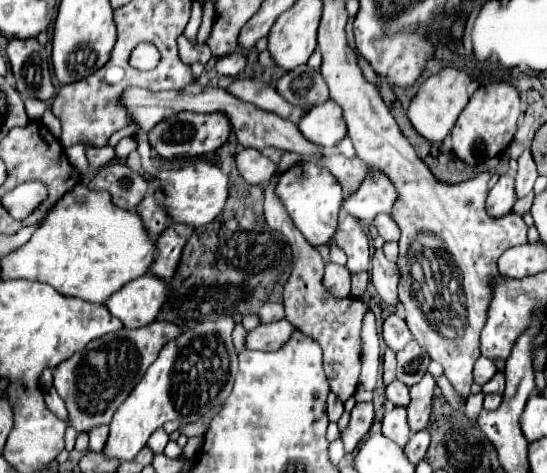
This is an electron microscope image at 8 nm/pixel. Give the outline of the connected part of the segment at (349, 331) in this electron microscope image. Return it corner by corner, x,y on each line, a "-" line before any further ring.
277,172
277,176
265,186
265,220
273,230
285,236
285,240
291,246
291,254
293,254
291,276
283,290
285,318
297,330
303,330
307,336
319,342
319,346
323,348
323,366
325,366
327,380
331,384
331,392
335,392
337,398
345,402
357,390
357,380
361,372
361,334
359,332
361,332
361,322
363,322
367,304
353,296
335,298
331,292
327,292
327,288
323,286
325,262
321,254
313,246
307,244
303,234
293,226
291,218
283,210
283,204
275,198
275,182
279,174
281,172

